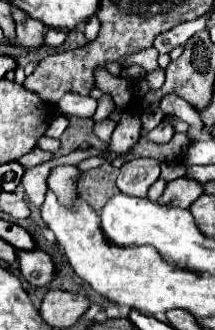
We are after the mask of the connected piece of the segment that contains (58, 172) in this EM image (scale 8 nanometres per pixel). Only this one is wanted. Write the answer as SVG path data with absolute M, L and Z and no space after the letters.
M57 166L51 170L47 178L47 186L59 196L61 204L71 204L77 196L75 180L79 176L79 170L75 166Z

